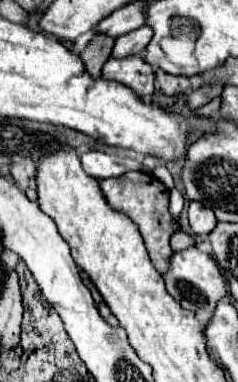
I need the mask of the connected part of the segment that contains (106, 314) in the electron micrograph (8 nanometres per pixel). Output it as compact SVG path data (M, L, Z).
M81 271L81 279L83 279L83 283L89 287L89 291L93 293L93 299L95 299L95 305L97 305L97 309L99 309L99 313L101 313L101 317L111 325L111 327L117 327L119 325L119 321L111 315L111 311L109 311L109 307L105 305L105 301L101 299L101 295L99 295L99 291L97 291L97 287L91 283L91 279L87 277L87 273L85 271Z

